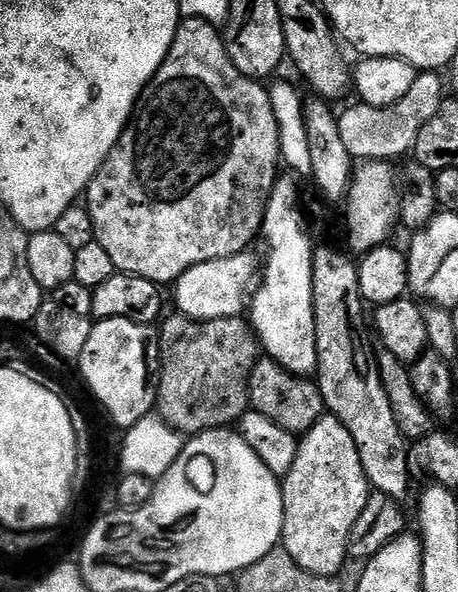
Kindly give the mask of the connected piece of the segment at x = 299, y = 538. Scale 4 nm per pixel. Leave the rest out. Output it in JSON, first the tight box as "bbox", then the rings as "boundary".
{"bbox":[281,417,371,576],"boundary":[[[324,417],[303,435],[297,450],[297,461],[283,479],[285,493],[285,527],[281,531],[283,550],[307,573],[340,576],[341,566],[350,558],[350,539],[364,507],[368,505],[371,488],[359,457],[359,449],[351,433],[339,420]]]}

